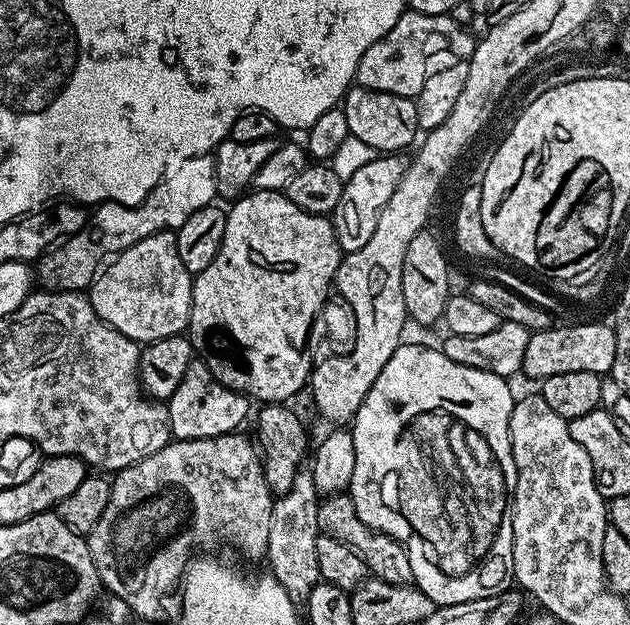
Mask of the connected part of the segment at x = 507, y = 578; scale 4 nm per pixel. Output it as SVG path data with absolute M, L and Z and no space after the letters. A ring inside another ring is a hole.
M403 343L398 350L384 363L384 371L376 375L372 391L360 403L352 422L352 432L356 443L356 471L352 471L352 483L348 490L356 503L356 515L376 531L396 539L408 551L408 563L412 563L412 575L418 589L432 599L435 606L452 603L468 603L468 599L484 599L488 595L500 595L511 588L514 564L512 563L512 507L514 506L514 488L518 468L512 455L510 442L510 416L514 410L515 394L510 394L511 382L500 375L480 371L476 367L464 367L452 363L441 348L429 349L426 345L409 345ZM462 485L470 485L462 493Z

